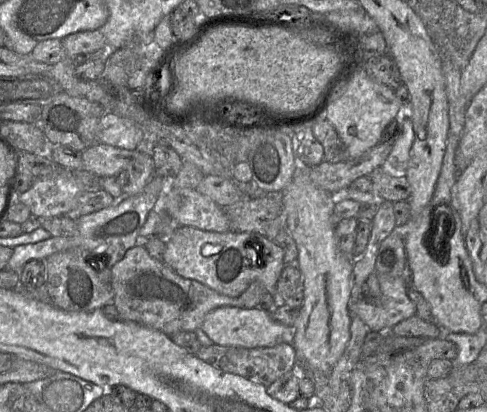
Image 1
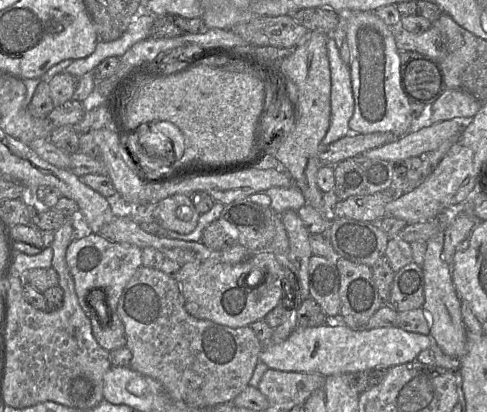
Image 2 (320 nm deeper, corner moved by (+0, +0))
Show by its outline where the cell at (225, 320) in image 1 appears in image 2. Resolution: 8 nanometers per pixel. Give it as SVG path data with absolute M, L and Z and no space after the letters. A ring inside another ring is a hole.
M327 321L327 324L317 327L296 327L290 336L279 344L263 344L259 359L271 369L286 372L303 372L331 375L350 375L372 369L390 369L400 364L417 360L419 353L431 346L431 336L407 332L398 326L372 329L353 330L342 321Z

